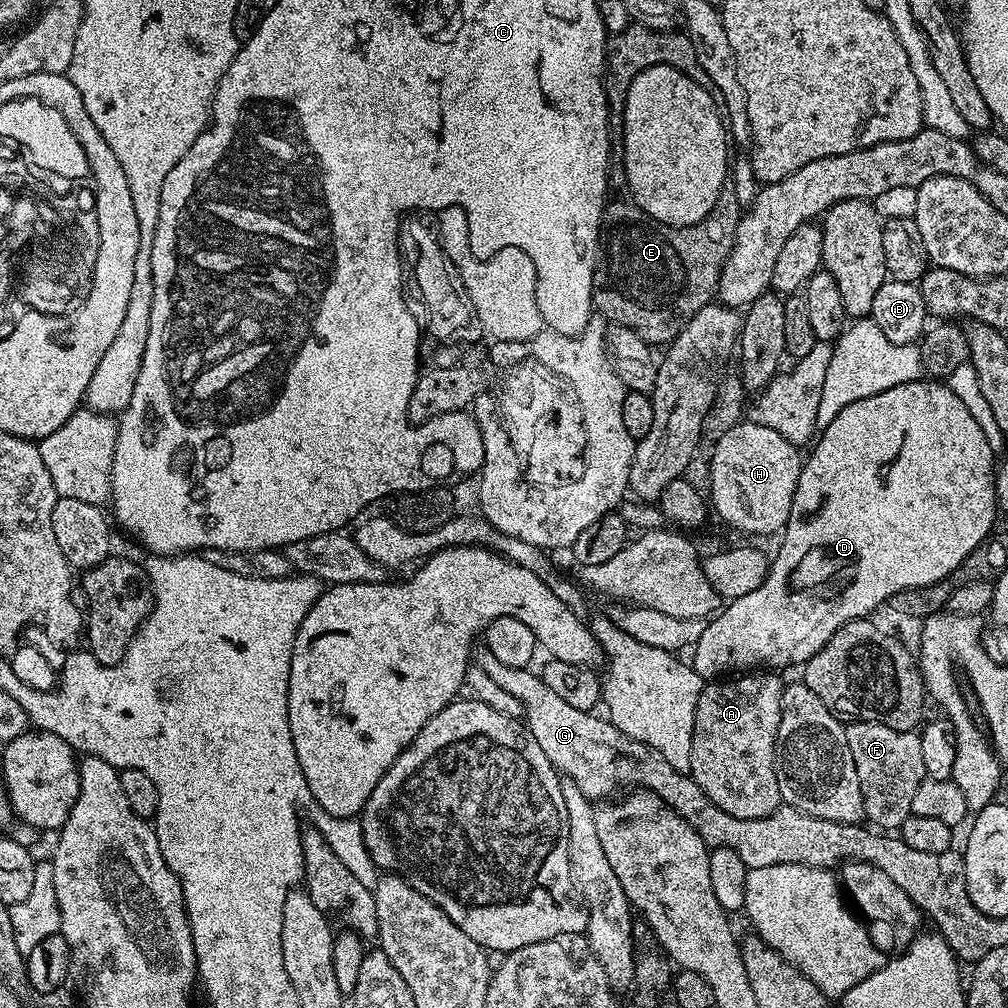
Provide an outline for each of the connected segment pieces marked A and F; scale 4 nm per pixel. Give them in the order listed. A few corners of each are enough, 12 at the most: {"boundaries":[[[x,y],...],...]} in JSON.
{"boundaries":[[[775,671],[705,683],[692,781],[734,818],[780,807]],[[853,719],[865,817],[899,830],[926,779],[919,735]]]}

